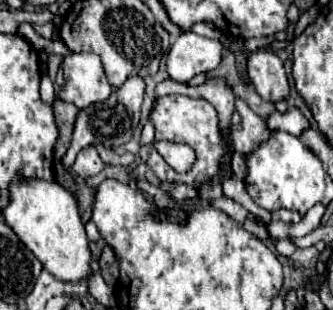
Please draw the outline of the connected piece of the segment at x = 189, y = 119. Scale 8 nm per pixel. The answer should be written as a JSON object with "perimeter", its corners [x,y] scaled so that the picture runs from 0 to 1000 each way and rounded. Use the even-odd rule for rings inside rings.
{"perimeter":[[[486,310],[474,316],[474,329],[462,335],[462,355],[450,368],[450,387],[468,406],[468,452],[511,452],[511,458],[553,458],[565,471],[577,471],[577,484],[589,490],[589,523],[583,535],[559,555],[559,561],[535,561],[523,555],[492,510],[474,497],[474,484],[462,477],[462,465],[438,465],[420,477],[420,510],[462,548],[462,561],[480,581],[505,581],[505,587],[553,587],[571,600],[601,606],[619,581],[673,581],[679,555],[667,542],[667,529],[685,510],[679,497],[679,471],[661,445],[661,413],[655,413],[655,374],[649,355],[631,329],[607,323],[607,316],[571,316],[571,310]]]}

